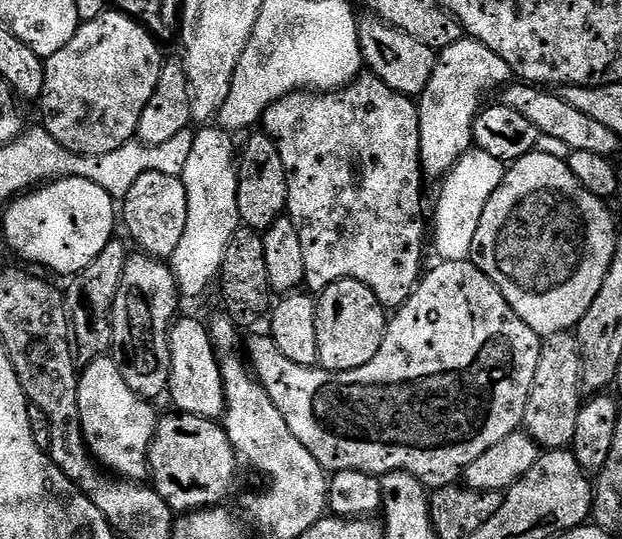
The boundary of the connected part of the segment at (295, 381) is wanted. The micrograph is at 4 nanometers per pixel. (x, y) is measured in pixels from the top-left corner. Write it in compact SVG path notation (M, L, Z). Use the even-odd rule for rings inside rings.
M469 259L442 261L429 273L430 270L419 280L414 294L403 303L401 309L389 318L384 343L380 343L380 351L376 351L372 363L364 363L364 367L356 367L356 371L333 373L321 367L297 365L292 363L292 359L280 355L273 337L263 335L263 337L251 339L248 365L253 376L287 421L292 435L321 463L323 469L334 473L353 469L358 472L381 475L387 472L388 467L393 467L395 470L409 473L427 487L453 485L465 474L466 468L473 461L480 459L480 455L484 455L484 451L488 451L488 447L496 447L496 443L500 443L500 439L512 435L523 424L528 395L532 391L532 379L536 379L536 367L540 363L543 338L539 337L536 331L532 331L532 327L528 327L528 323L519 319L516 311L512 311L512 307L496 287L496 283L492 283L492 279L488 279L488 275L484 275L484 271L477 269L473 261ZM388 437L402 437L402 439L390 439L390 443L400 441L400 443L408 443L408 447L394 447L394 449L390 447L390 451L384 453L384 443L388 443Z

